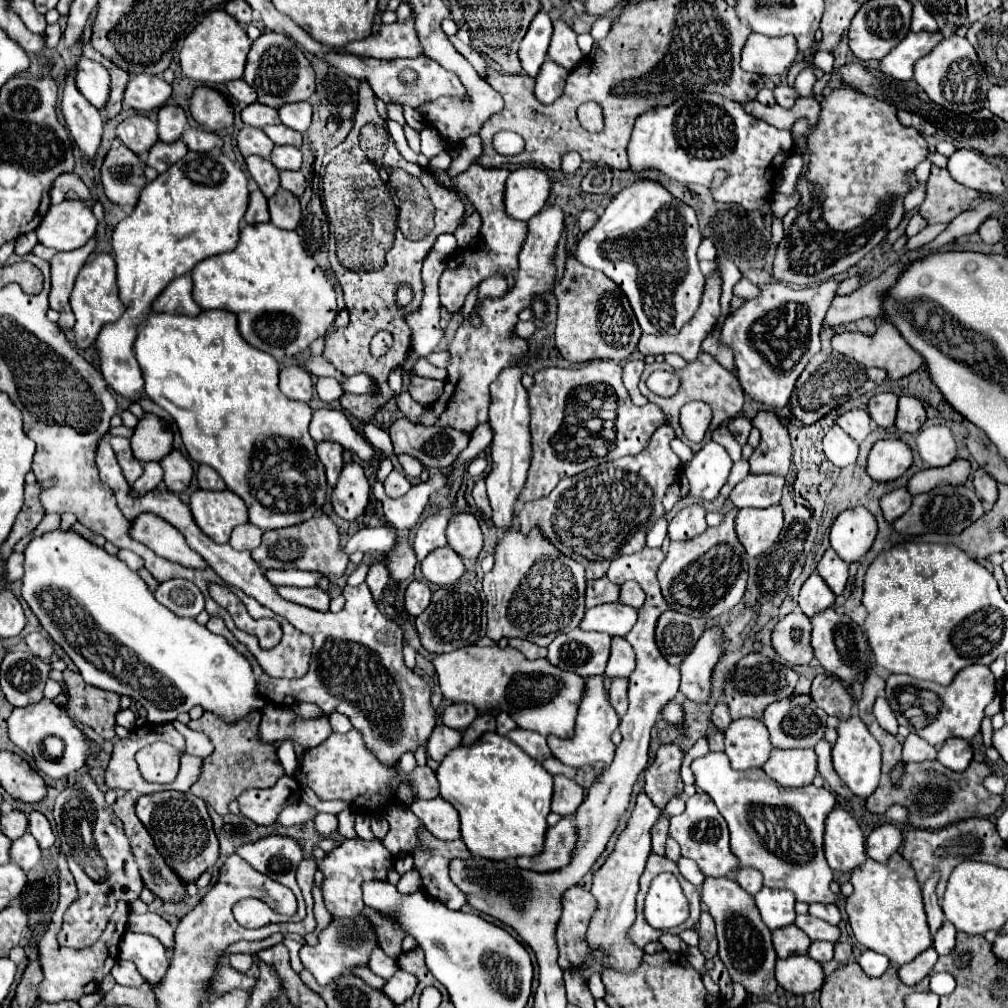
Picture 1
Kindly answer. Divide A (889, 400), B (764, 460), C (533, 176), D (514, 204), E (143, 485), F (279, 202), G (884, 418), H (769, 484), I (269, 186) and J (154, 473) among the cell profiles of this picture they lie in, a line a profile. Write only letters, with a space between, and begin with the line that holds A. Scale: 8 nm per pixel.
A G
B
C D
E J
F
H
I

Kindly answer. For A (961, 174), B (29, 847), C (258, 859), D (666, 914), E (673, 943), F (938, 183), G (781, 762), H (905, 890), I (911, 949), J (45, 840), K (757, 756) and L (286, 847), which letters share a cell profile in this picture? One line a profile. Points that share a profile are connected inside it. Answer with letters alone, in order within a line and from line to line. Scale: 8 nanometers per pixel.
A
B
C L
D
E
F
G
H I
J
K

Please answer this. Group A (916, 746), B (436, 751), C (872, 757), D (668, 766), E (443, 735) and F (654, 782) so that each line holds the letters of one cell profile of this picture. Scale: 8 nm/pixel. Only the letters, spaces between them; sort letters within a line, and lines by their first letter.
A
B E
C
D F

